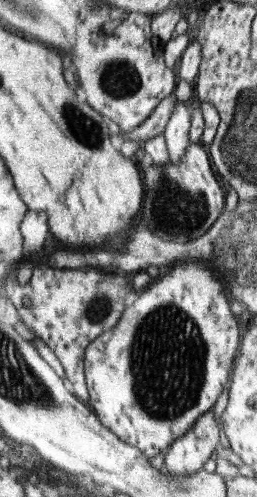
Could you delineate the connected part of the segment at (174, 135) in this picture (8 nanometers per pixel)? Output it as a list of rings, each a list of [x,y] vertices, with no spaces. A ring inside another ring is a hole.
[[[176,100],[172,117],[164,129],[164,138],[168,146],[168,154],[172,164],[180,164],[186,148],[191,143],[189,139],[192,105],[199,104],[199,100],[188,100],[186,104]]]

